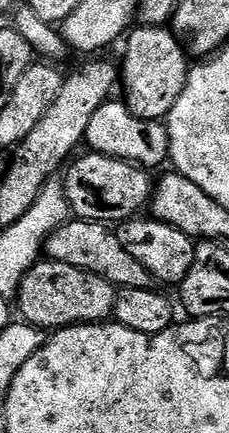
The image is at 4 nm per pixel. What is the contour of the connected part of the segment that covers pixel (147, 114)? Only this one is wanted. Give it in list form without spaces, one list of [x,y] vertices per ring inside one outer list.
[[[140,25],[127,36],[127,39],[124,67],[122,65],[123,102],[127,103],[139,119],[163,120],[174,109],[175,102],[187,83],[189,56],[167,26]]]

